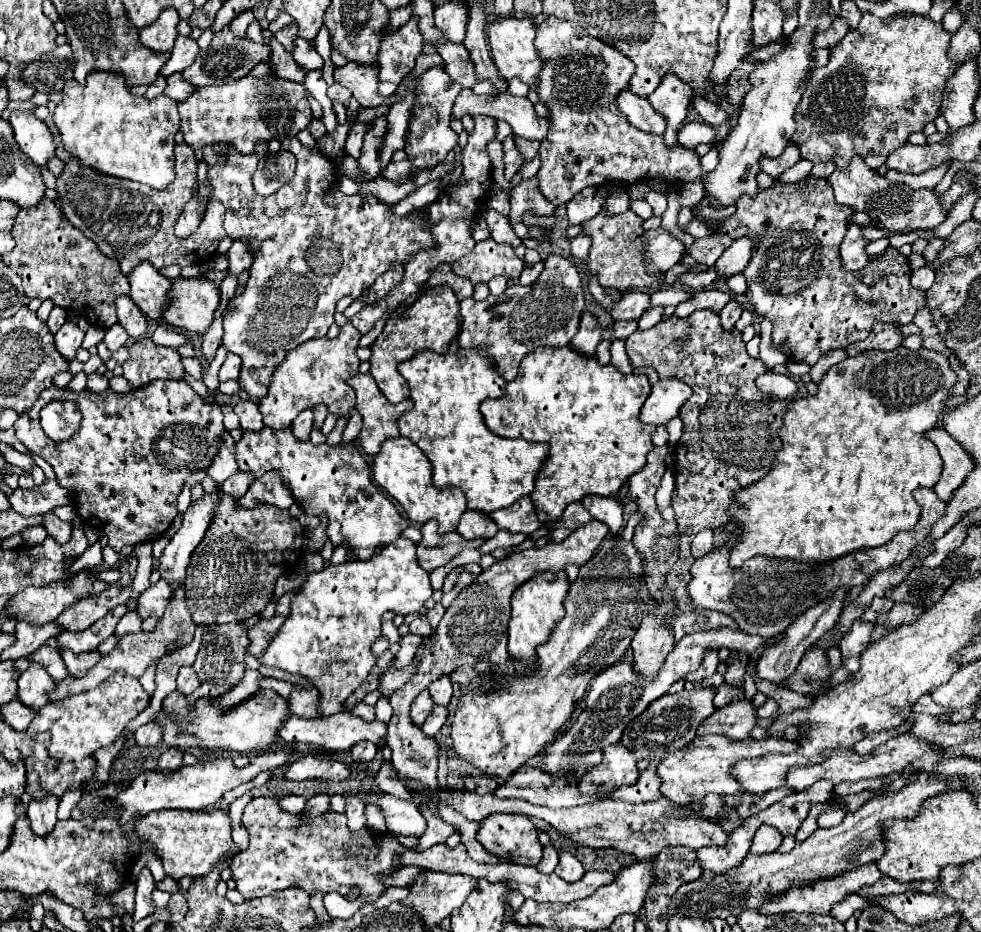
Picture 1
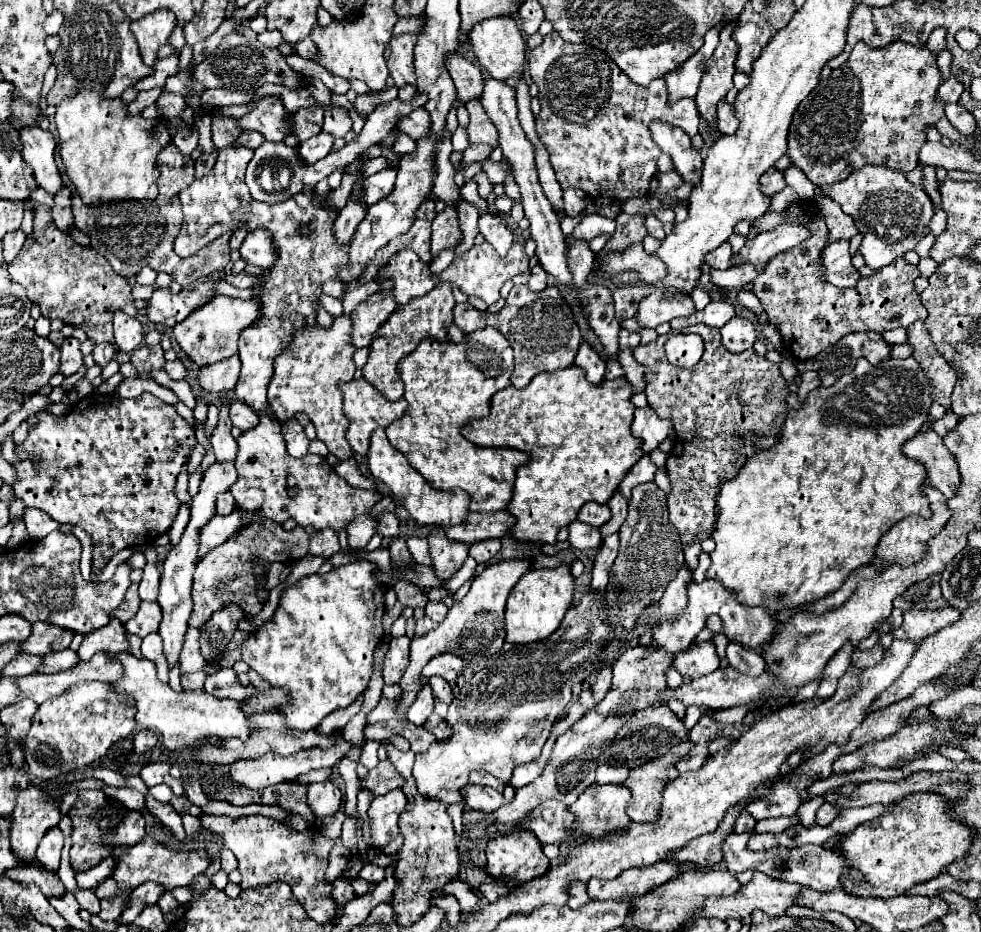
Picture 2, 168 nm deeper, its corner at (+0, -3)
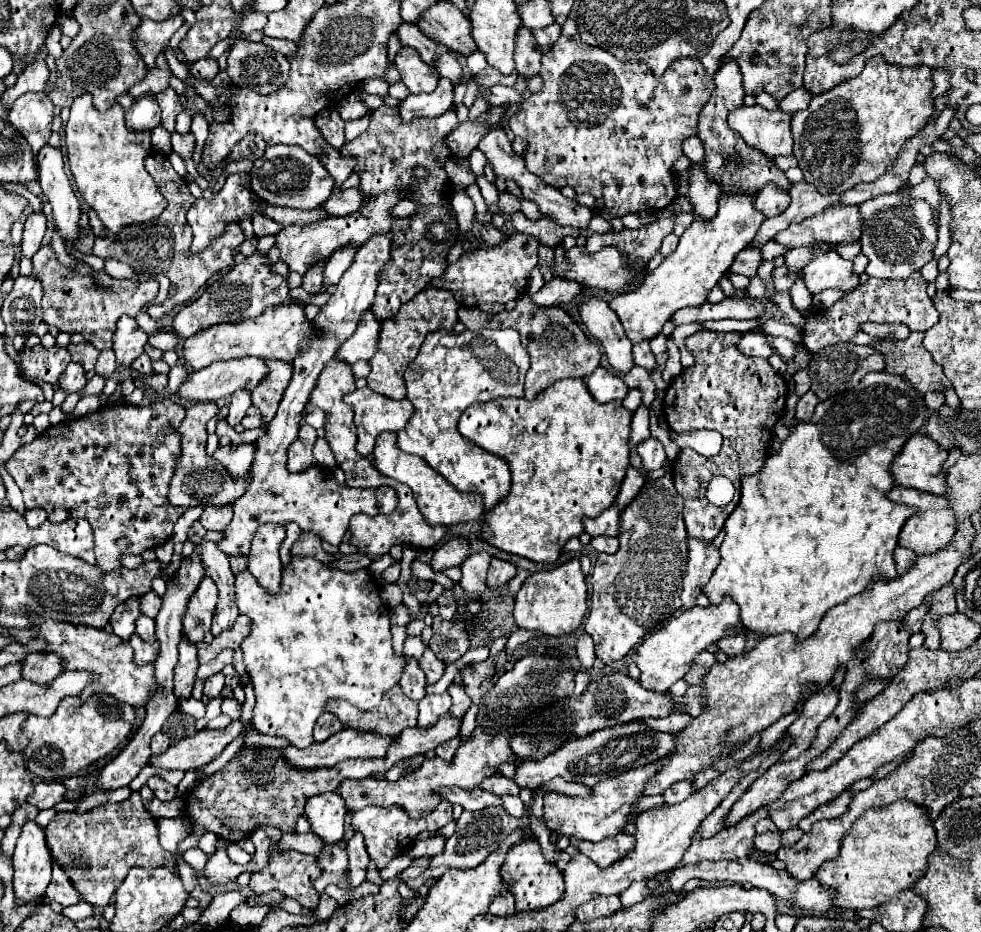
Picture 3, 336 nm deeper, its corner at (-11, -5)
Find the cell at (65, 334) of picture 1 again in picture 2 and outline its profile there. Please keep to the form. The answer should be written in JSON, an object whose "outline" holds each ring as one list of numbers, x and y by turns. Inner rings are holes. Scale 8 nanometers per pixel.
{"outline":[[68,337,64,341,64,345,60,347,62,351,62,361,60,361,60,369,58,373,62,375,74,375,80,367,82,367,82,353,80,353,80,341,74,337]]}

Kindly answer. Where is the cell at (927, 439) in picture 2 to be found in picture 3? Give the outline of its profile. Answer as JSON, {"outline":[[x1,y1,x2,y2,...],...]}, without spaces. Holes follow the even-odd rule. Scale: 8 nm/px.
{"outline":[[915,433,893,461,891,473,895,475,897,485,935,495,947,495,949,485,947,475,943,473,947,455,949,453,939,447,939,443,927,439,927,435,923,433]]}

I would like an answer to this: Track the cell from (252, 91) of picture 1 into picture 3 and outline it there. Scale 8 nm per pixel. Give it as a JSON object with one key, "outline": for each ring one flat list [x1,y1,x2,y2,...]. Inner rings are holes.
{"outline":[[323,109,317,117,315,117,315,125,317,129,321,131,323,139,333,145,335,149,339,149,343,143,345,143,345,137,343,137,343,121,339,117,339,113,335,109]]}

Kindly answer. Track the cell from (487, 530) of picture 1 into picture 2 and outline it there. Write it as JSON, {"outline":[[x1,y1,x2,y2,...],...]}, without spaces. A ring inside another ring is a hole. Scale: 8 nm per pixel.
{"outline":[[500,539,496,541,478,541,476,545,470,547,470,557,476,559,476,563,488,563,490,559,496,557,500,551]]}

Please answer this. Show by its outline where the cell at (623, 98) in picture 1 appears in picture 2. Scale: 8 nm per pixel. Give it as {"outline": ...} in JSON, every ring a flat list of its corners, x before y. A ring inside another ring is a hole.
{"outline":[[660,121,652,123,652,137,660,151,672,157,676,173,686,183,692,183,692,187,696,187,702,177,702,155,692,147,690,137,682,129]]}

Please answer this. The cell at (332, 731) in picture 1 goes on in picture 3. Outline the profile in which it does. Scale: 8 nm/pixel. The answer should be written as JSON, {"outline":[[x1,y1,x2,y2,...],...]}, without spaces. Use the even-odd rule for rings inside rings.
{"outline":[[233,721,221,731,201,729,195,735,179,739,165,753,153,755,149,763,161,769,181,769,181,771,197,769,201,765,207,765,211,759,219,757,225,745,233,743,241,735,241,731,249,733,251,729,253,725,251,723,243,725,243,721]]}

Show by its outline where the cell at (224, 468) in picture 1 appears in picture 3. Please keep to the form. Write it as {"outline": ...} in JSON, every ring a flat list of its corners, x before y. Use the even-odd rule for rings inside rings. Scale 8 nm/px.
{"outline":[[243,389,243,391,235,391,235,393,231,395,227,423,229,423,231,427,239,425,241,419,243,419,243,415,245,415,245,411,247,411,249,407,251,407,251,393,245,391,245,389]]}

